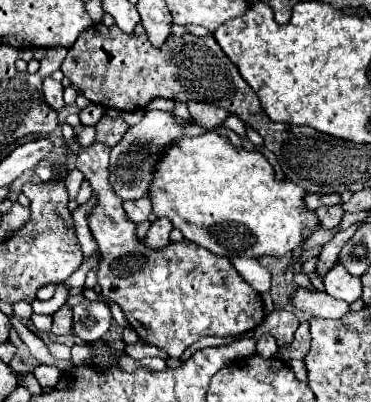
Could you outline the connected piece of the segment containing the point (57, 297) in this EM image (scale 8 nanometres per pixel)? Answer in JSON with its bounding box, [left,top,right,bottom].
[31,287,67,315]

